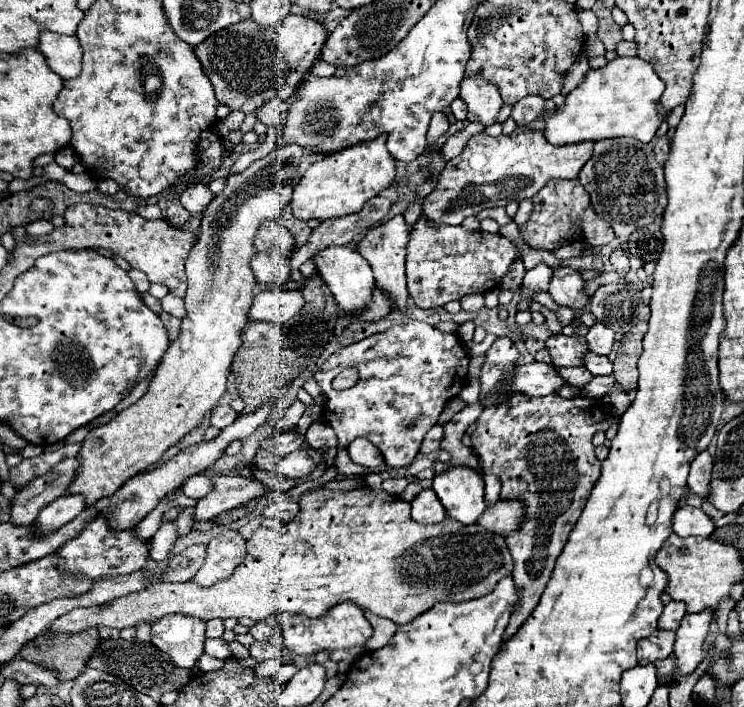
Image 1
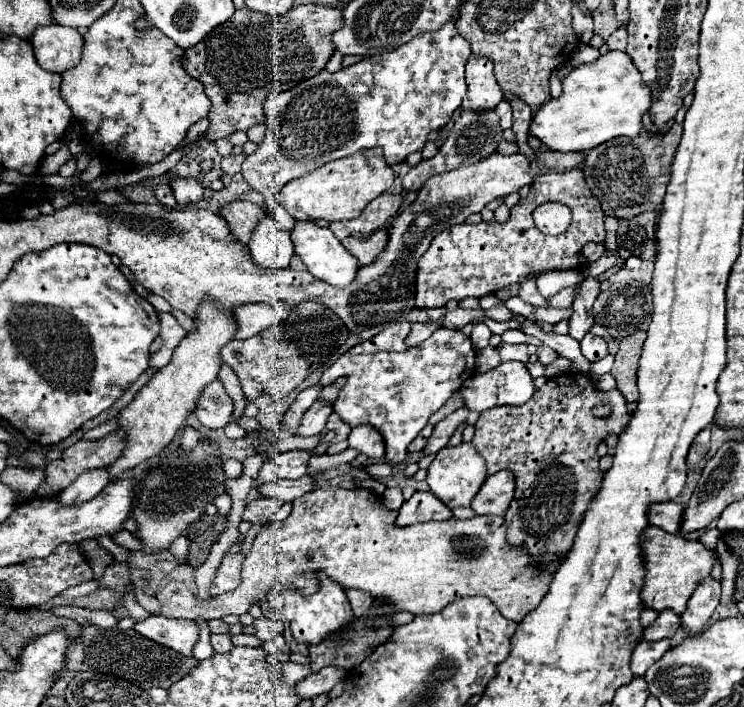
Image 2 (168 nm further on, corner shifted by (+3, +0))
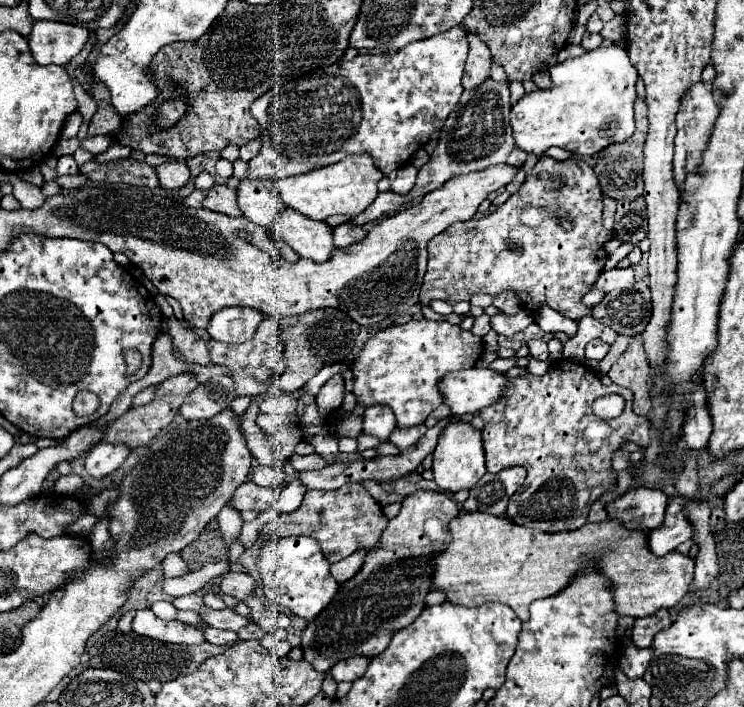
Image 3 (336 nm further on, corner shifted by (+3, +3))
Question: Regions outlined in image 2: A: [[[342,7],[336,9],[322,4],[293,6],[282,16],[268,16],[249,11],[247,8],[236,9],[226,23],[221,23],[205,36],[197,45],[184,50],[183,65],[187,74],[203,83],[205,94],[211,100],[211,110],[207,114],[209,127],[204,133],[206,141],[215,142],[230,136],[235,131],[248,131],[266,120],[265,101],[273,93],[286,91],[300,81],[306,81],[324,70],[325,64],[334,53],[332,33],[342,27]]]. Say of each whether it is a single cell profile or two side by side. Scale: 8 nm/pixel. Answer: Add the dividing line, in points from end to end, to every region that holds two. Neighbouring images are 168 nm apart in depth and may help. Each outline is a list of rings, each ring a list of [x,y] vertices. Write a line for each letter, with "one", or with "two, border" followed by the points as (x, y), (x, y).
A: one

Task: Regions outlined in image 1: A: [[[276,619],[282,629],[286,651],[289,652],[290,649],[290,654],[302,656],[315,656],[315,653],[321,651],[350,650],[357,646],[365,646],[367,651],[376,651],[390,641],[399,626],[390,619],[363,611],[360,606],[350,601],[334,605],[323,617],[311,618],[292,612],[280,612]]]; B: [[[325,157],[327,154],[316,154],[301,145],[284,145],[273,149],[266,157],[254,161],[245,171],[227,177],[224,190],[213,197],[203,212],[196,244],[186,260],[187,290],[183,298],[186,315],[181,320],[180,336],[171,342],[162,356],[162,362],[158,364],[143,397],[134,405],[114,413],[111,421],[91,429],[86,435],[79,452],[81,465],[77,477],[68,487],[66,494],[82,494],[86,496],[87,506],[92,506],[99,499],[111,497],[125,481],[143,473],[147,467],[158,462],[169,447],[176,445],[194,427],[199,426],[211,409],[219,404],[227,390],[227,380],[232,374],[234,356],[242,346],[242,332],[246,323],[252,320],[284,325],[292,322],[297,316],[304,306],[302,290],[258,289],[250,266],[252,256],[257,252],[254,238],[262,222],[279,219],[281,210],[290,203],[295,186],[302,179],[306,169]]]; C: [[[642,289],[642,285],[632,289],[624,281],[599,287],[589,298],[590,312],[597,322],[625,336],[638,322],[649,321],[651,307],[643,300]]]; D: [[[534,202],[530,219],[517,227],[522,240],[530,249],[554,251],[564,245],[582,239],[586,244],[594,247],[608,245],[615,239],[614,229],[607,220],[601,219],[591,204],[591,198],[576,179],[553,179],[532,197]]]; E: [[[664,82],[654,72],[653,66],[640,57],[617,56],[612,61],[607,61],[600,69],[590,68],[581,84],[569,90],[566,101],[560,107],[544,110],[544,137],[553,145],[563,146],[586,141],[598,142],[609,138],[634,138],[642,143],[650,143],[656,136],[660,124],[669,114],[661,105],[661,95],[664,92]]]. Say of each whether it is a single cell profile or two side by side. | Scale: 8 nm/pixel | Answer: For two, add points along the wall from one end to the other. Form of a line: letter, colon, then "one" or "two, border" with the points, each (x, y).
A: two, border (364, 611), (363, 614), (372, 629), (365, 645)
B: two, border (258, 289), (248, 309), (247, 316), (249, 319)
C: one
D: one
E: one

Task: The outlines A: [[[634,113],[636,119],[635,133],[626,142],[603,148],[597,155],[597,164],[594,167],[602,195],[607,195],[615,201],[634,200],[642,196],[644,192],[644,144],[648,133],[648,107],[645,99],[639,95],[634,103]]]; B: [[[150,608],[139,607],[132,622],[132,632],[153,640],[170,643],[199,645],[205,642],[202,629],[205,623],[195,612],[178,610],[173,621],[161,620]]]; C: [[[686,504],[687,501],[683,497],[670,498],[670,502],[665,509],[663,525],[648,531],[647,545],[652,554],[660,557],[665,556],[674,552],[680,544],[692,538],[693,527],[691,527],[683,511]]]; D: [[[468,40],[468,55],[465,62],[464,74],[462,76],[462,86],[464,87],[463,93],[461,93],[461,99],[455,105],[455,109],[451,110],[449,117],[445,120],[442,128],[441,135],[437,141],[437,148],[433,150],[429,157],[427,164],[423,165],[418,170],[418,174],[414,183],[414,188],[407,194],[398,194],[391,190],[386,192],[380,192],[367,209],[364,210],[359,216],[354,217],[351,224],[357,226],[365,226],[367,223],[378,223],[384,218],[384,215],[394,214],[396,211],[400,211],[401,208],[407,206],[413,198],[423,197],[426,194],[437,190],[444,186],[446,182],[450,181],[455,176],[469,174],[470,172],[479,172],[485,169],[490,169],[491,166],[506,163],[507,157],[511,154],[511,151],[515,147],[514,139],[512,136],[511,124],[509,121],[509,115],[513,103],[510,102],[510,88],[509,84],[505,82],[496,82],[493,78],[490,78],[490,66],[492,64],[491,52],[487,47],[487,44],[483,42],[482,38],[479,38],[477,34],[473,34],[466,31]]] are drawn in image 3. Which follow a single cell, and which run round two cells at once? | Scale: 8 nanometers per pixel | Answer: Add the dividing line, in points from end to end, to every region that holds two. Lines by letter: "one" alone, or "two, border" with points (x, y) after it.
A: one
B: two, border (175, 619), (188, 625), (201, 629)
C: one
D: two, border (489, 78), (485, 78), (474, 88), (464, 89)

